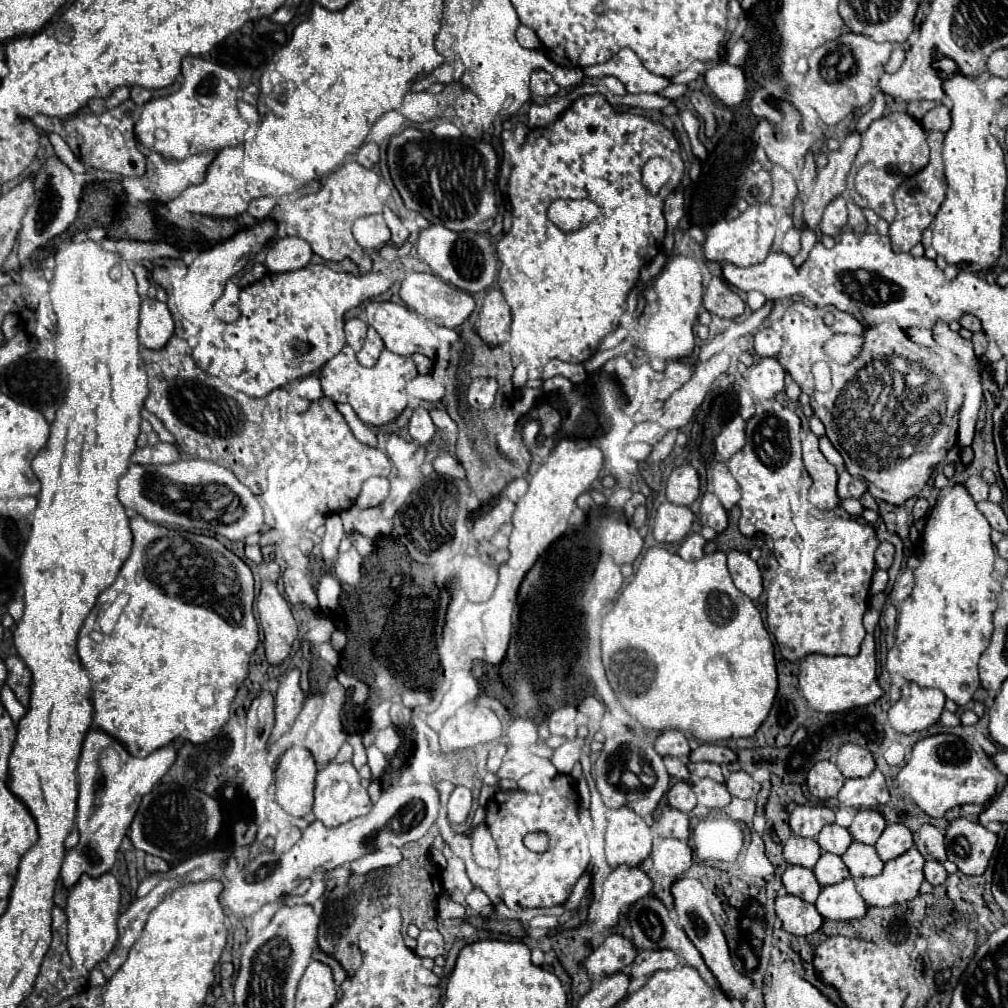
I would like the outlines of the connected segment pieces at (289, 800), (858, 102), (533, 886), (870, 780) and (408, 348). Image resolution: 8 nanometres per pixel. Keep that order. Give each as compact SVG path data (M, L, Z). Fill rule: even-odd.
M303 745L285 751L275 769L275 799L289 815L303 817L311 811L315 775L315 759Z
M847 31L839 39L827 41L825 45L817 47L809 57L809 71L801 85L805 101L819 113L819 117L827 125L837 125L855 107L863 107L871 101L873 91L877 89L883 75L883 67L889 61L891 49L891 43L877 43L867 35L859 35L853 31Z
M559 775L551 787L541 793L527 793L527 791L503 791L497 789L495 795L487 803L487 827L497 841L501 853L499 885L503 891L503 903L511 909L515 907L553 907L567 901L573 885L577 879L587 871L591 861L589 855L589 839L579 823L579 793L575 789L575 781L569 775ZM527 833L545 833L551 839L551 847L545 853L533 853L523 845L523 837Z
M875 769L869 777L863 779L847 779L837 795L839 803L847 807L879 807L889 801L889 791L885 785L885 777L879 769Z
M371 301L365 307L365 315L367 315L367 323L381 335L385 347L397 355L413 355L413 353L423 353L429 359L435 359L435 351L437 351L437 337L431 333L431 329L427 327L425 319L407 309L405 305L399 303L391 303L391 301Z

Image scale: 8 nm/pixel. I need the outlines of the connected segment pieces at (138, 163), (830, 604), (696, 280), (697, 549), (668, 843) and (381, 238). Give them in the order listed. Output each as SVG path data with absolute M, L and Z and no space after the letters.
M127 99L119 107L107 109L101 115L79 111L77 115L71 115L63 121L57 117L37 115L37 117L33 117L33 123L47 133L53 131L53 133L61 135L69 143L71 151L83 161L85 167L107 169L107 171L123 175L123 177L135 177L135 175L141 177L145 173L145 155L137 149L137 141L135 141L135 133L133 133L133 127L135 127L139 115L141 115L141 107L137 107L131 99Z
M833 519L819 541L805 541L797 577L777 571L767 589L767 627L775 631L785 659L797 661L809 653L849 657L859 653L877 545L871 525L861 525L855 519Z
M677 255L673 257L663 273L655 279L653 289L659 295L659 311L649 319L645 333L643 333L643 349L647 355L661 357L665 361L671 359L681 359L691 355L693 345L695 345L695 335L693 335L693 325L697 321L701 303L703 303L703 285L701 285L701 269L695 259Z
M689 533L689 535L679 543L677 553L679 553L685 561L701 559L701 557L703 557L703 545L705 545L705 539L703 539L699 533Z
M661 839L653 847L653 865L661 875L681 877L693 865L693 851L687 841L681 839Z
M377 213L377 215L359 217L353 223L353 237L363 249L373 249L379 247L381 243L387 243L391 239L391 233L383 215Z

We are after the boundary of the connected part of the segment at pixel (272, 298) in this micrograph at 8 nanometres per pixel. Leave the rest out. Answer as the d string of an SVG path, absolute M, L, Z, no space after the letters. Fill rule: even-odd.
M309 263L307 267L287 271L287 273L265 273L259 281L241 289L239 301L239 319L233 323L213 321L211 325L203 327L197 335L197 347L193 349L195 363L209 375L215 375L229 383L233 389L247 393L249 397L265 397L277 387L283 387L299 377L305 377L317 369L321 369L331 357L335 357L343 345L343 323L345 313L357 307L361 301L379 297L391 287L391 281L385 279L381 273L367 273L367 275L351 275L351 273L337 273L325 265Z

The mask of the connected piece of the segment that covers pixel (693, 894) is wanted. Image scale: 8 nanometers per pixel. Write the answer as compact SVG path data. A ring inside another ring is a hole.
M677 879L671 887L673 899L675 899L675 911L677 911L677 921L683 927L683 931L687 933L687 937L693 941L693 945L699 949L699 953L703 955L705 965L711 969L711 973L717 979L719 989L731 997L731 999L739 999L743 1001L747 991L753 987L751 979L743 977L739 971L735 971L733 961L731 961L731 953L729 953L729 945L727 939L721 931L721 927L717 925L717 921L713 919L709 905L707 905L707 889L703 887L703 883L699 879Z

